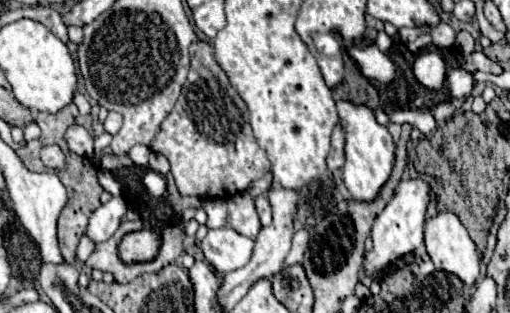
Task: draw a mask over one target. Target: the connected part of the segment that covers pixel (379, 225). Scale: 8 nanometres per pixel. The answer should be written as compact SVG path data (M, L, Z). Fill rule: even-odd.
M402 179L396 189L396 195L388 201L384 211L376 217L372 225L374 247L372 251L364 253L364 261L362 261L364 277L376 277L390 263L396 263L400 257L416 251L424 243L422 227L424 227L426 205L428 205L428 185L422 179Z

